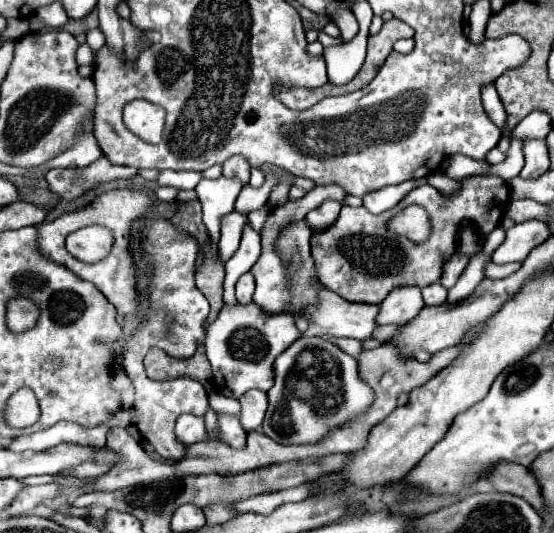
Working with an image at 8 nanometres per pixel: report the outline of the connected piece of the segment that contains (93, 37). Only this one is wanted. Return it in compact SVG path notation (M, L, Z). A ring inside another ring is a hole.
M96 28L96 30L90 30L90 32L88 32L86 42L90 44L90 48L92 48L94 52L98 52L98 48L102 48L102 46L106 44L106 38L104 38L102 30L100 30L100 28Z

